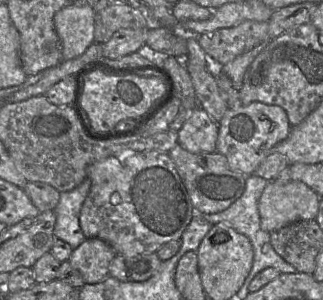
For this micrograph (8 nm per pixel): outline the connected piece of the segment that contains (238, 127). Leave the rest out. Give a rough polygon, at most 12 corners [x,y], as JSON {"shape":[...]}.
{"shape":[[231,106],[217,152],[233,171],[255,172],[291,128],[280,106]]}

